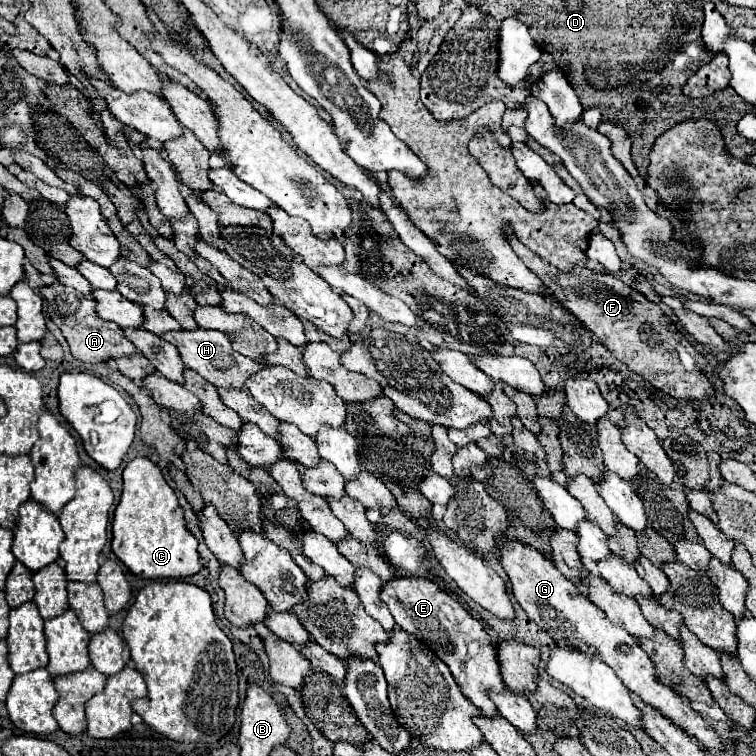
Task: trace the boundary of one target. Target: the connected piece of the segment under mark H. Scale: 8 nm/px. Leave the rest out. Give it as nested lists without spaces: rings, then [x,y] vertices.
[[[176,330],[176,332],[166,332],[162,334],[162,338],[170,344],[174,344],[180,352],[182,362],[196,370],[204,380],[212,382],[214,386],[234,386],[234,388],[242,388],[246,378],[250,378],[250,374],[258,372],[264,364],[250,360],[238,352],[232,350],[232,342],[218,330]]]

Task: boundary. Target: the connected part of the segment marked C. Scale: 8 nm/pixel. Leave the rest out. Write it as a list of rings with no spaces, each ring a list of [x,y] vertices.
[[[134,458],[122,472],[124,490],[112,522],[112,552],[138,578],[170,580],[186,578],[202,568],[198,540],[188,532],[174,490],[166,484],[160,468],[144,458]]]

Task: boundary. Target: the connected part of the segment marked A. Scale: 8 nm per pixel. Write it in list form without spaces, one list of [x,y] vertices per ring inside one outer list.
[[[54,282],[52,286],[42,286],[40,294],[48,302],[48,316],[62,330],[62,336],[66,338],[70,352],[76,360],[96,364],[96,362],[106,362],[110,358],[118,358],[118,356],[136,352],[134,344],[128,342],[128,338],[124,336],[124,332],[118,324],[106,322],[106,320],[98,318],[98,314],[94,314],[94,300],[90,296],[82,298],[82,294],[78,290],[68,288],[60,282]]]

